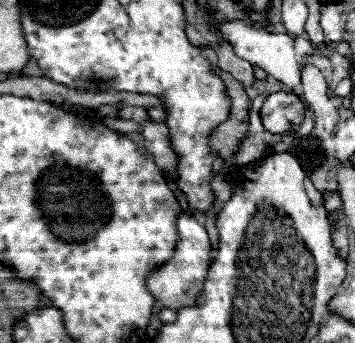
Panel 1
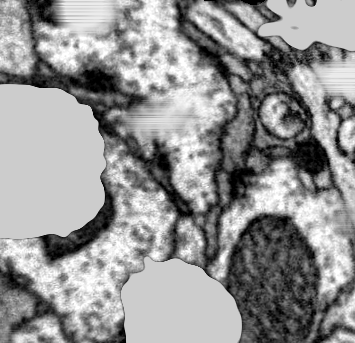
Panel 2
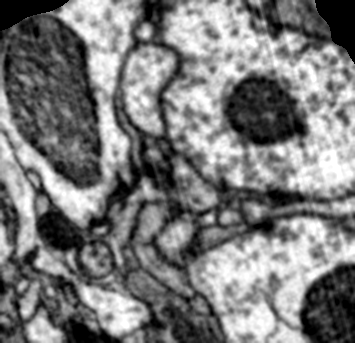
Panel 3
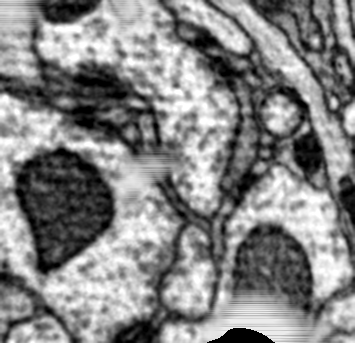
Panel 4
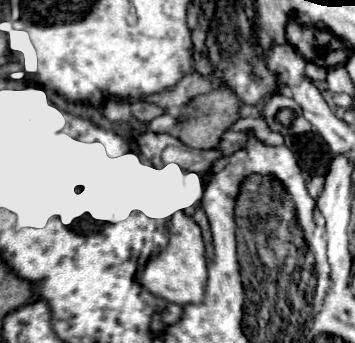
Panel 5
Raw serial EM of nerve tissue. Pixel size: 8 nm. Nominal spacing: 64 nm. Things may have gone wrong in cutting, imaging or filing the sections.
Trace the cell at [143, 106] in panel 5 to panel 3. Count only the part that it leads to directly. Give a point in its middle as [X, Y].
[227, 216]

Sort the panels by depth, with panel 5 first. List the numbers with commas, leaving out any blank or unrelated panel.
5, 3, 1, 2, 4

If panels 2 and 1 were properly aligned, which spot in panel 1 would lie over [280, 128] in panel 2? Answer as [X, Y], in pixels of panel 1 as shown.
[279, 127]

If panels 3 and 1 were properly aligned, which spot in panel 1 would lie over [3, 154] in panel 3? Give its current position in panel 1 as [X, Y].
[339, 241]

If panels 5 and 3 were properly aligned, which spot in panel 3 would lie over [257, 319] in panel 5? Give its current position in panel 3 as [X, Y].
[62, 55]

